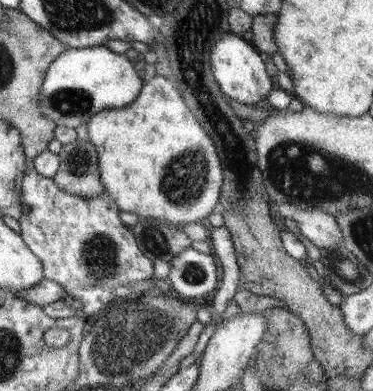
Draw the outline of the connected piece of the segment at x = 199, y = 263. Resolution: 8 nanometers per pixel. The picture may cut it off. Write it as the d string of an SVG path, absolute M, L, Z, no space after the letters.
M189 248L169 262L168 291L185 300L200 301L218 287L218 267L211 254Z

